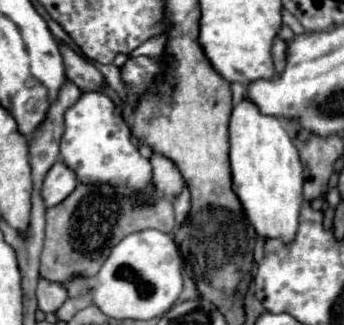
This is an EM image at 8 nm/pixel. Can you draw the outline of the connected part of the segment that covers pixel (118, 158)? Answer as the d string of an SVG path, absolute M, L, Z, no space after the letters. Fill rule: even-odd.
M84 92L74 106L70 106L64 114L64 134L60 140L60 156L62 160L76 172L80 182L112 182L118 186L120 182L132 186L134 190L144 190L152 184L152 166L146 158L140 156L138 148L132 142L132 132L124 122L122 114L116 114L116 104L102 92Z

